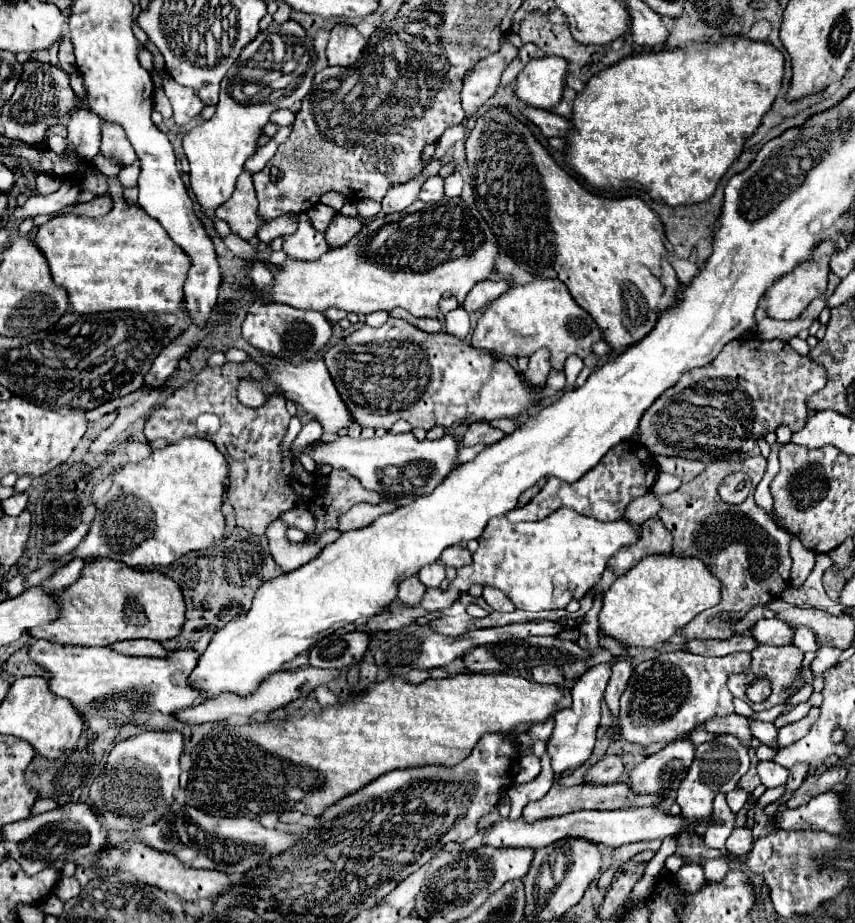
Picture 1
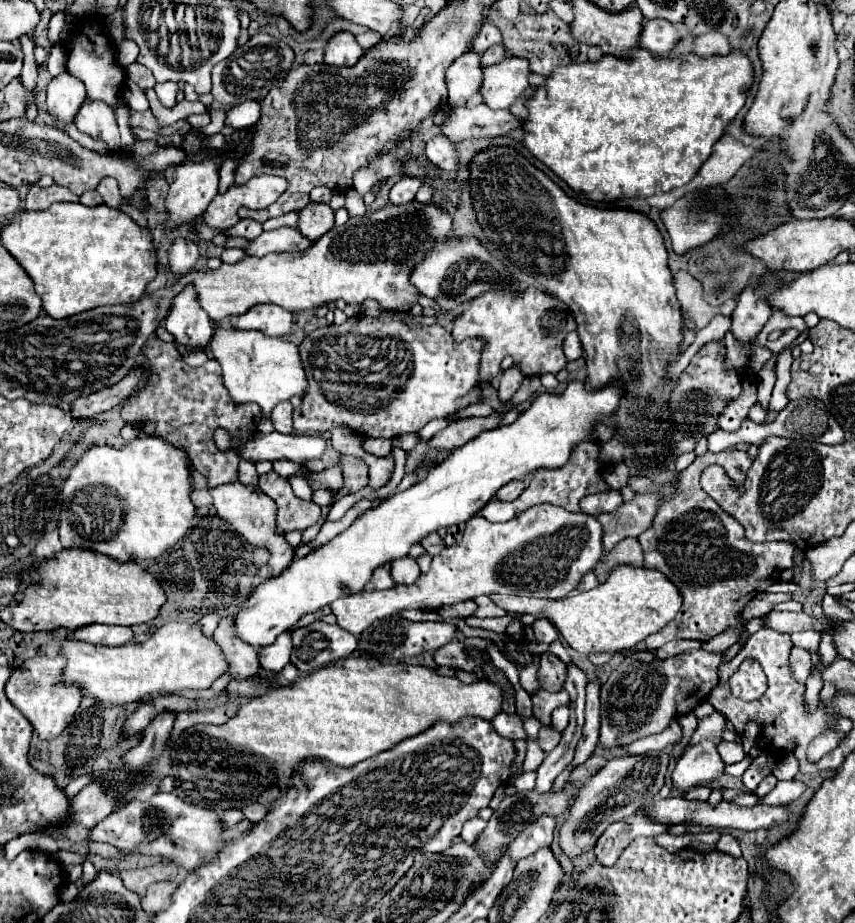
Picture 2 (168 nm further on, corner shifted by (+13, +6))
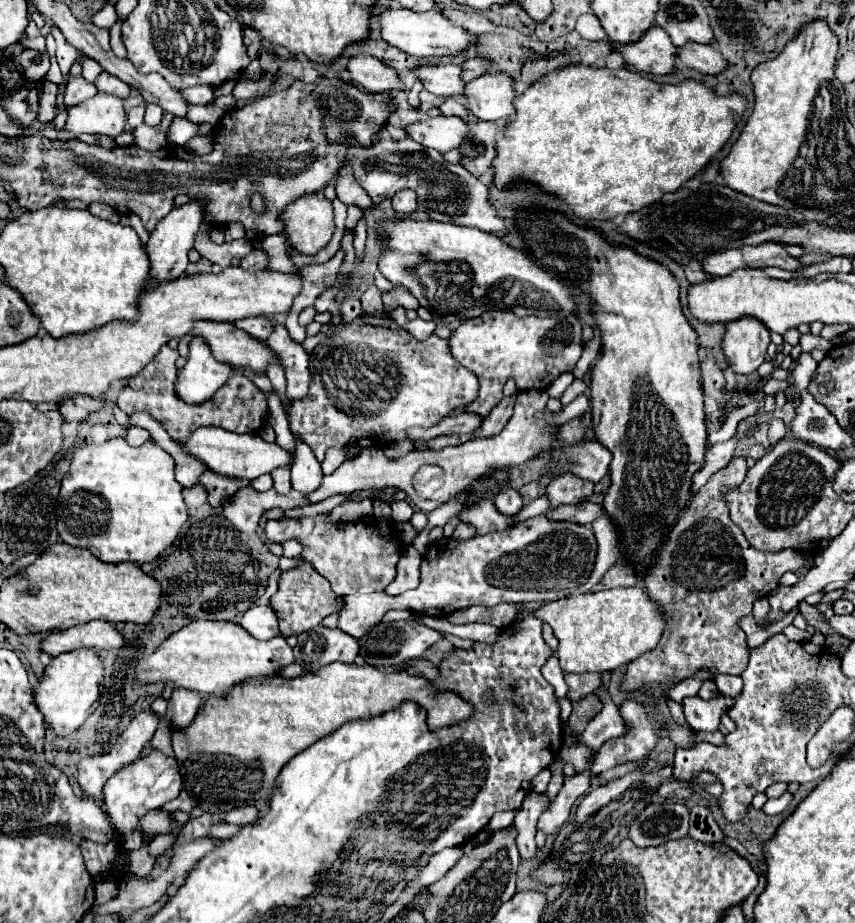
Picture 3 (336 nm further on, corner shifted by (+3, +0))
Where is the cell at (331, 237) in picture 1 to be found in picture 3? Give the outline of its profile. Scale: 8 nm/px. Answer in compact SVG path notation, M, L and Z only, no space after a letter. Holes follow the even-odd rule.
M320 194L300 196L280 212L280 220L284 220L284 236L292 248L304 254L316 254L334 234L332 204Z

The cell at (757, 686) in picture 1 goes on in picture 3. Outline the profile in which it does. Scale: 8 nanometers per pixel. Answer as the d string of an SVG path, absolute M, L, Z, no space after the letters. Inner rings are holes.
M732 458L726 468L718 470L694 494L684 518L672 528L664 548L656 556L656 566L646 576L646 588L652 602L658 602L668 620L658 646L626 666L620 684L622 692L664 690L692 678L698 670L708 670L710 678L718 674L742 674L750 652L738 620L752 612L756 598L768 596L778 586L784 572L812 566L812 562L806 562L792 548L772 554L752 548L742 530L730 520L726 492L740 486L746 472L744 458Z

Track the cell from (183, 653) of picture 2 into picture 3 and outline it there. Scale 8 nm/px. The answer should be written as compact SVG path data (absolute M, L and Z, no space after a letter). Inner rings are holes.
M228 620L192 622L172 634L150 656L138 660L136 676L142 682L170 682L204 694L222 694L250 676L276 676L284 666L294 662L292 648L284 636L274 640L256 640L240 624Z

